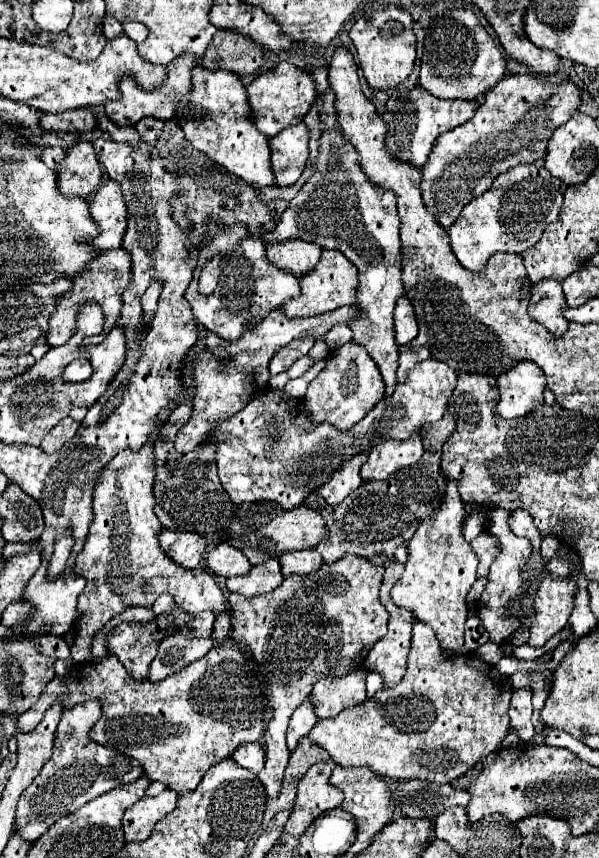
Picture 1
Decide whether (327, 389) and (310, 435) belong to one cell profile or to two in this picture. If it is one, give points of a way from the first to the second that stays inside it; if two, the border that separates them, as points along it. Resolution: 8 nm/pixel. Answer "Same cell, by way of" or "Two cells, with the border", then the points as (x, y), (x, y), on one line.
Two cells, with the border (303, 399), (306, 414), (313, 425), (329, 422), (334, 428), (341, 431), (349, 430), (352, 426), (355, 426), (383, 399)

